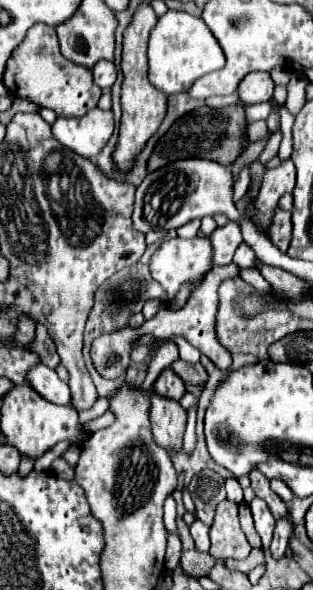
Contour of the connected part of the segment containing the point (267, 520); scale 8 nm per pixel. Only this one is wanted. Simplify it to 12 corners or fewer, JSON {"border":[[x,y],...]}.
{"border":[[255,498],[249,506],[263,550],[269,550],[275,518]]}

